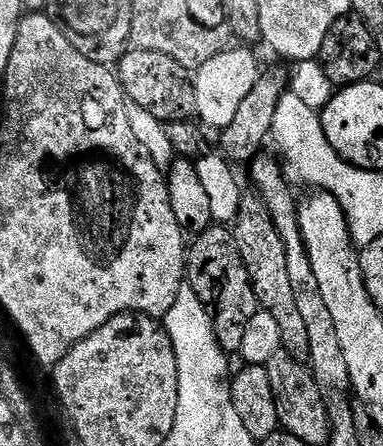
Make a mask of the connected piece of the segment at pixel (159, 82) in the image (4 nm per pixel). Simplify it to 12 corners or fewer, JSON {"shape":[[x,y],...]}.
{"shape":[[165,55],[117,66],[128,102],[164,123],[196,116],[192,78]]}

